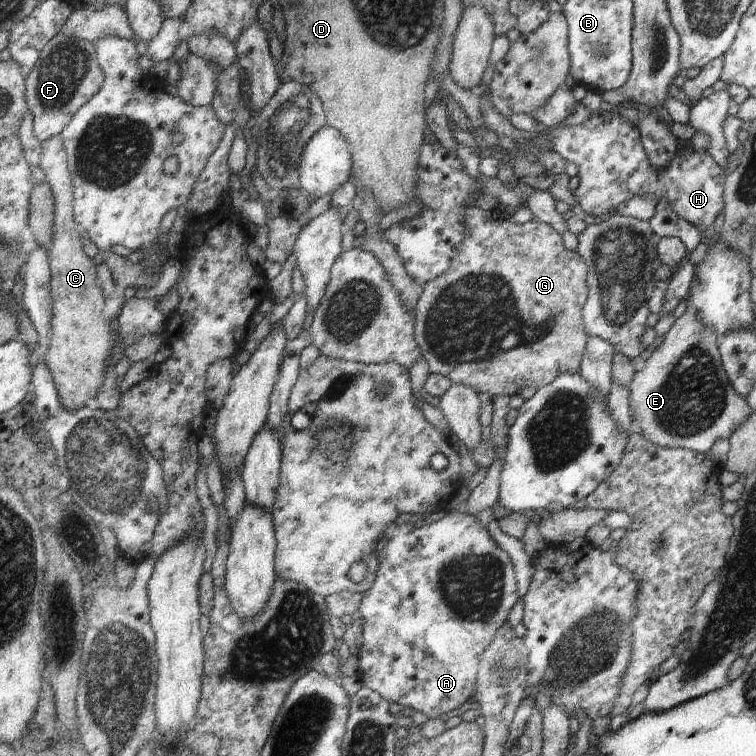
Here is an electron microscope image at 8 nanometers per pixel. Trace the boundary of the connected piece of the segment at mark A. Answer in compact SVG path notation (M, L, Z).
M449 510L442 519L421 527L415 526L414 523L389 524L384 532L383 542L377 556L380 557L381 564L376 574L376 583L373 584L371 590L364 592L365 598L358 608L363 620L364 638L362 647L357 654L359 678L363 686L375 690L389 702L396 702L401 706L409 706L415 711L421 711L429 719L439 719L443 714L449 714L451 710L457 710L465 702L471 701L477 692L477 677L485 651L497 638L501 628L507 624L507 618L520 597L517 591L513 562L511 562L509 554L499 548L487 527L481 524L478 517L455 510Z

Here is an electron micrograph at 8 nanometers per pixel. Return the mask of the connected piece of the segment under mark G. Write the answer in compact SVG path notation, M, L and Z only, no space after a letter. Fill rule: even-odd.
M470 206L465 217L467 232L465 244L459 252L459 256L453 260L451 268L437 280L429 282L423 287L423 292L417 304L416 314L416 339L420 345L423 358L429 363L429 368L435 374L447 376L454 383L466 384L475 388L480 393L492 394L493 396L511 396L512 394L521 394L525 388L543 388L551 384L561 374L578 372L581 363L581 356L585 351L585 344L588 337L585 333L581 315L583 314L584 303L588 298L588 265L581 260L575 250L565 250L553 225L541 222L537 218L532 218L526 223L514 223L511 218L503 214L500 208L491 211L483 210L479 207Z

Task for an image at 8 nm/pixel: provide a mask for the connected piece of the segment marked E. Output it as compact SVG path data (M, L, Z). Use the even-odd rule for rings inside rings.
M686 306L685 312L675 319L668 331L665 333L665 338L663 338L661 344L654 349L646 361L635 369L635 374L633 374L633 378L627 388L627 390L629 390L628 415L632 420L630 423L632 432L637 432L638 435L643 436L647 442L651 442L651 444L655 444L655 446L661 448L683 448L696 453L709 451L709 448L711 448L713 443L718 439L729 440L729 436L731 436L733 428L735 428L735 426L739 426L743 420L747 420L747 416L749 416L752 412L750 411L748 404L745 400L743 400L743 397L735 394L735 391L731 388L729 381L727 381L725 371L721 366L721 361L719 360L719 353L717 352L717 340L718 335L715 334L711 328L705 328L705 326L703 326L703 322L699 320L699 316L695 316L695 310Z

